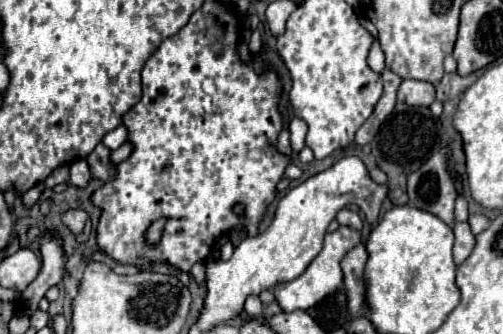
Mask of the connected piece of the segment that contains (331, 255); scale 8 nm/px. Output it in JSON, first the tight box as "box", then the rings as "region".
{"box":[274,225,362,313],"region":[[[340,225],[334,233],[326,233],[326,239],[324,239],[324,249],[318,253],[318,257],[308,265],[308,269],[294,281],[290,283],[280,283],[274,287],[274,297],[278,301],[278,305],[290,313],[290,311],[296,311],[296,309],[310,309],[314,307],[316,303],[320,303],[322,299],[326,299],[328,295],[334,295],[336,291],[340,291],[344,285],[342,285],[342,267],[340,267],[340,261],[342,257],[354,249],[356,245],[362,243],[362,235],[360,231],[352,229],[352,227],[344,227]]]}

